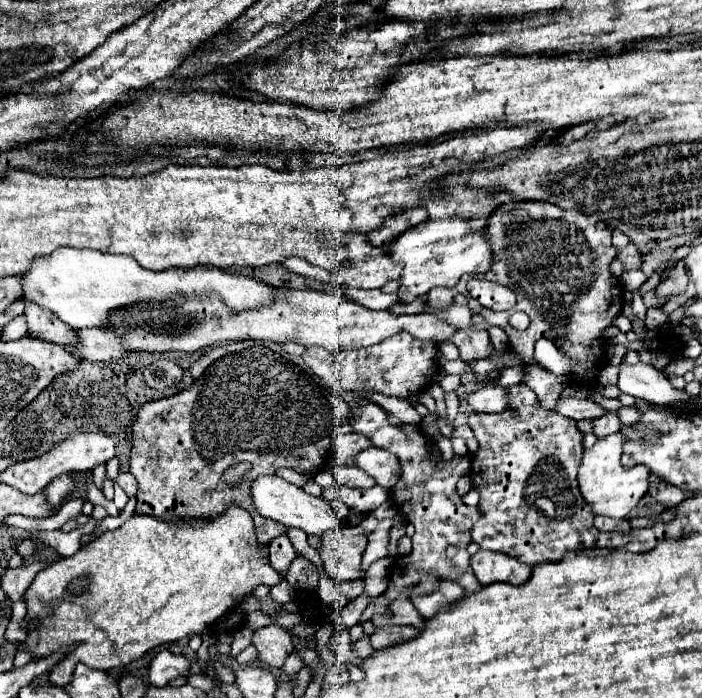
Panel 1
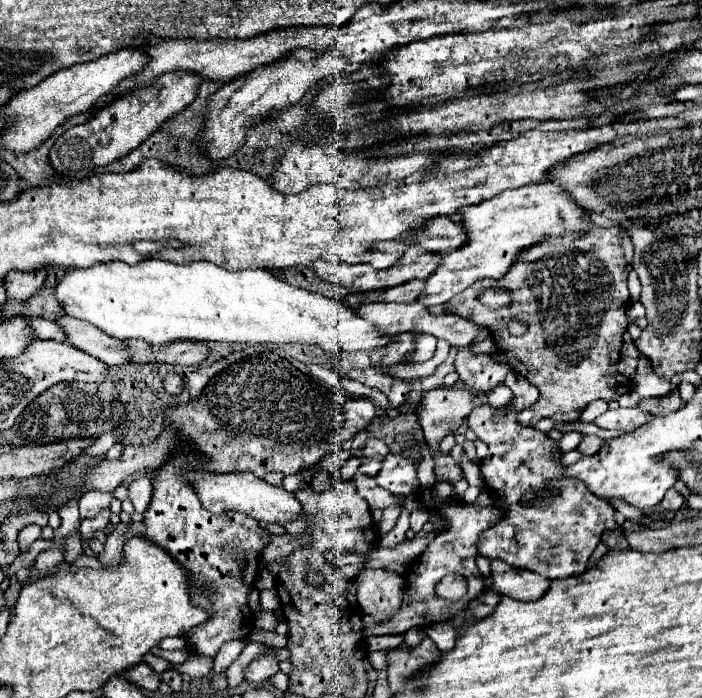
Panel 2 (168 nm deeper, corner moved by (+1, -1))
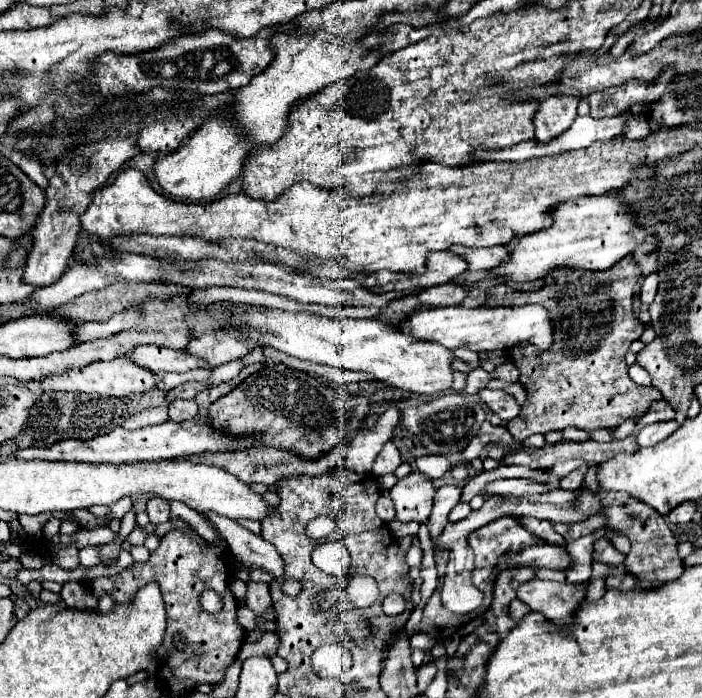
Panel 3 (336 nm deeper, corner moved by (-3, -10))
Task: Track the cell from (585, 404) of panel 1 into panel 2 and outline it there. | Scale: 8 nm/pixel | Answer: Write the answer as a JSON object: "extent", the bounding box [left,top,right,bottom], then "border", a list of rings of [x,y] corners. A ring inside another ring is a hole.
{"extent":[594,407,650,431],"border":[[[636,407],[632,409],[608,409],[606,413],[602,413],[600,417],[594,419],[594,423],[602,429],[622,429],[622,431],[632,431],[640,425],[644,425],[644,421],[648,421],[650,413],[640,411]]]}

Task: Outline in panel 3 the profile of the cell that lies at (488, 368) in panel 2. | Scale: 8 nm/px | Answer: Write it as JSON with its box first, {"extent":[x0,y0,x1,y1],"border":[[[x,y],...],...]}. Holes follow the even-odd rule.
{"extent":[478,388,520,422],"border":[[[484,388],[484,390],[478,392],[478,396],[504,422],[510,422],[512,418],[516,418],[520,414],[518,402],[508,392],[504,392],[504,390],[488,390],[488,388]]]}

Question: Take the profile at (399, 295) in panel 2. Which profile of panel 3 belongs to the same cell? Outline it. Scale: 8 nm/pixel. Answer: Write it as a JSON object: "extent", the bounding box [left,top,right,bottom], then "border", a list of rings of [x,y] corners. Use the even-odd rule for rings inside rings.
{"extent":[418,284,468,308],"border":[[[442,284],[442,286],[434,286],[428,288],[424,292],[418,294],[418,300],[422,304],[428,304],[432,308],[436,306],[456,306],[462,304],[462,300],[468,296],[468,290],[454,286],[454,284]]]}

